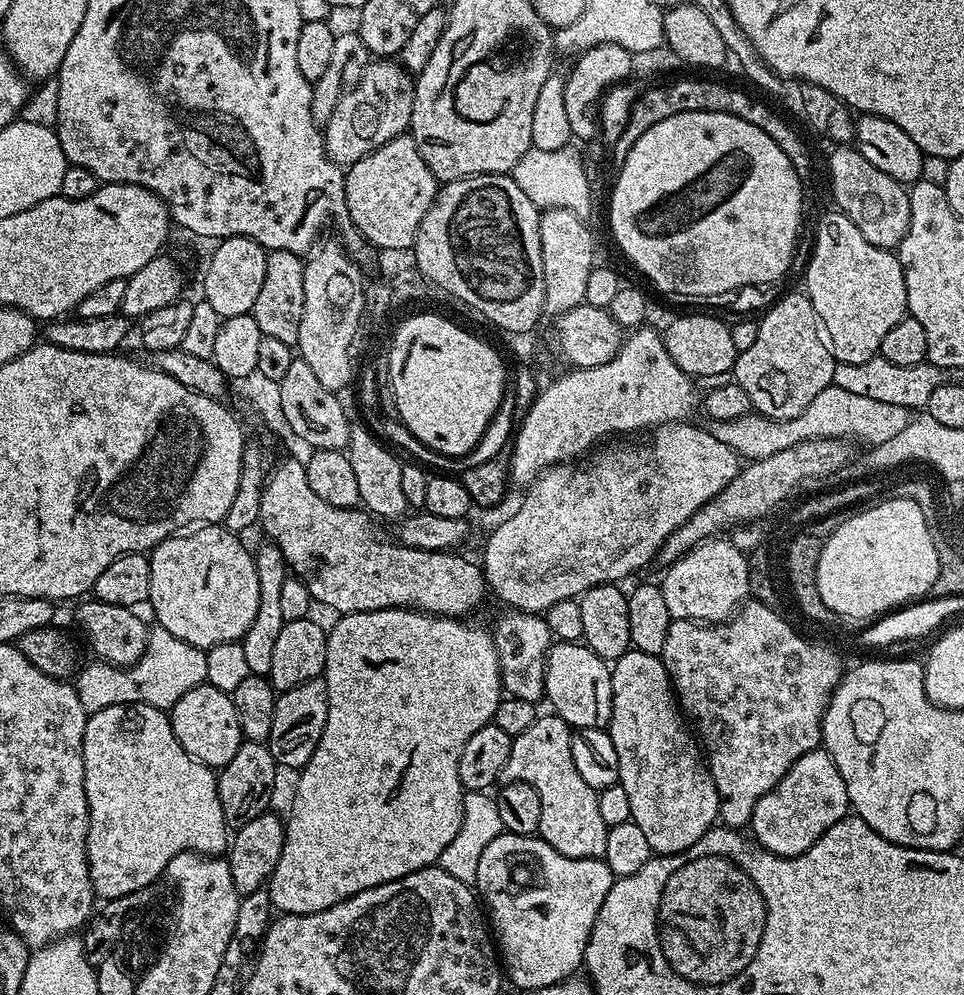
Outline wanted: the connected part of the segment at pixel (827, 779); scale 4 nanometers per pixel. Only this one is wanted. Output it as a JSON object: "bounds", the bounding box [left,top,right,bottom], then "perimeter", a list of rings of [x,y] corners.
{"bounds":[750,747,849,856],"perimeter":[[[818,747],[813,752],[802,754],[778,784],[758,798],[758,806],[754,806],[750,821],[751,835],[767,852],[776,856],[797,856],[810,850],[810,846],[814,846],[834,822],[849,812],[846,782],[842,782],[842,774],[838,774],[832,755]]]}

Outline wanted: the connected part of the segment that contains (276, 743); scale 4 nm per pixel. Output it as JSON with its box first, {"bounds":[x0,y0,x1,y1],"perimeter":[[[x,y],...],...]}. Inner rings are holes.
{"bounds":[266,678,328,770],"perimeter":[[[322,678],[302,682],[302,686],[294,686],[277,695],[273,722],[266,743],[270,754],[281,769],[299,770],[306,762],[310,762],[310,754],[314,754],[322,738],[322,730],[326,730],[327,713],[328,687]]]}

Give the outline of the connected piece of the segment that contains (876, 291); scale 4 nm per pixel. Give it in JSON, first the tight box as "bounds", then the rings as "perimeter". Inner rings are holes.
{"bounds":[804,210,908,363],"perimeter":[[[839,210],[831,211],[821,218],[820,225],[814,229],[814,243],[806,260],[808,273],[804,276],[808,283],[806,295],[814,306],[816,318],[836,363],[862,363],[877,356],[882,338],[886,338],[886,333],[908,315],[906,278],[895,251],[866,242],[866,238],[862,238],[862,230],[858,230],[848,216]]]}

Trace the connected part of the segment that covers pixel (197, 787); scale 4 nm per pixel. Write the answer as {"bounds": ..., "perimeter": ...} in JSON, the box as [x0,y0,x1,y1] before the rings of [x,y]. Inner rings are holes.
{"bounds":[82,704,230,901],"perimeter":[[[119,704],[118,706],[106,706],[106,710],[91,713],[82,738],[82,770],[86,786],[86,806],[88,807],[88,833],[86,834],[88,869],[90,870],[93,893],[101,901],[122,898],[126,894],[151,889],[151,884],[159,876],[165,875],[168,863],[175,855],[183,852],[198,852],[205,856],[219,857],[227,849],[230,843],[230,829],[224,823],[222,802],[218,802],[217,773],[202,762],[194,760],[190,754],[186,754],[186,750],[182,750],[182,746],[172,729],[172,721],[167,711],[145,704]]]}

